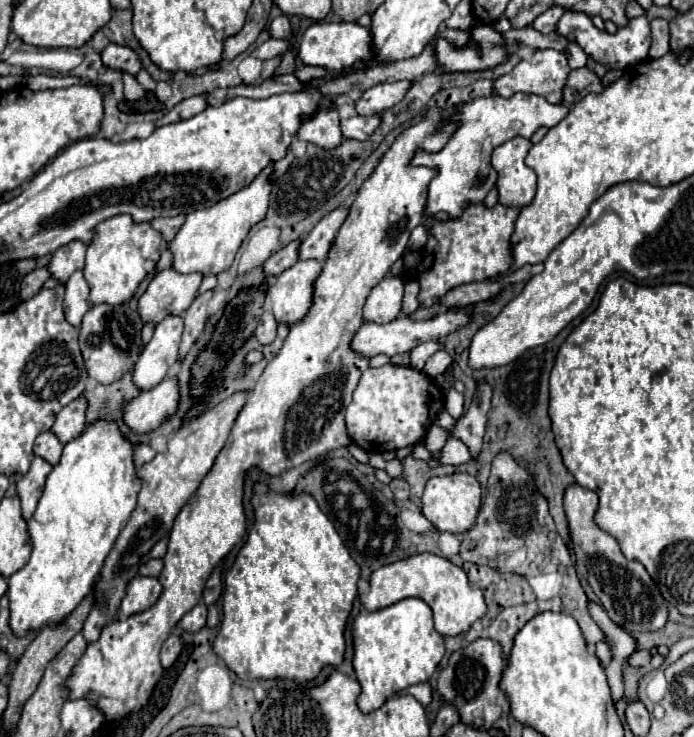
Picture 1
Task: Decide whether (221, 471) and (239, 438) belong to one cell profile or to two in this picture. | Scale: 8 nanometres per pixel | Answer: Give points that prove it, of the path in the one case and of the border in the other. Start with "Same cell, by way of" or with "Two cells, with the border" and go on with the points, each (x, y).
Same cell, by way of (225, 468)

